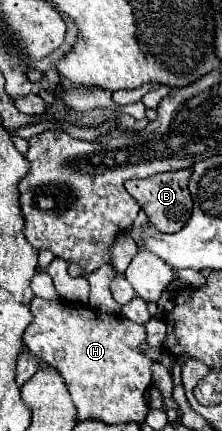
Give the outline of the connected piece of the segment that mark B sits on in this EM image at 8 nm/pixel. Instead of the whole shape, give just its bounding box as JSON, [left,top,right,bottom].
[125,170,191,232]

